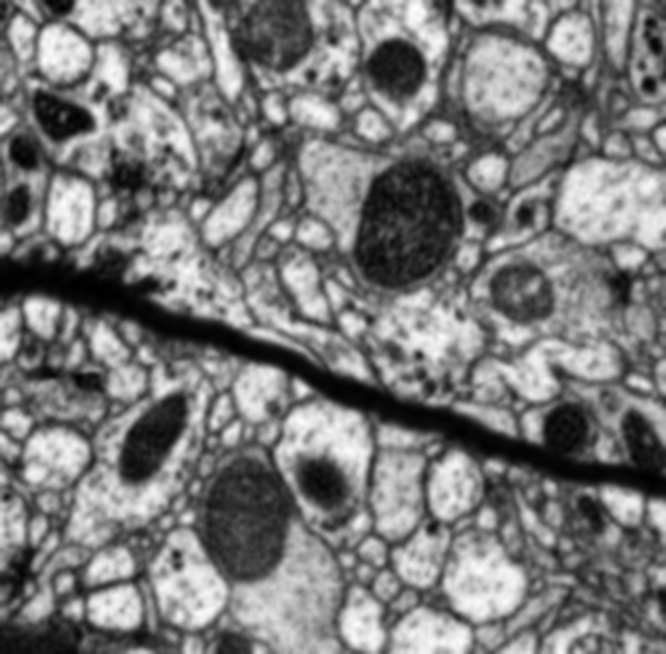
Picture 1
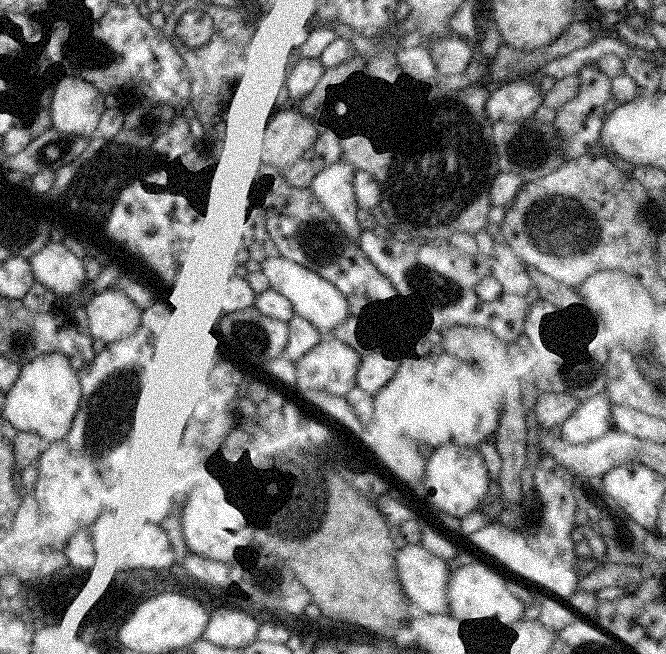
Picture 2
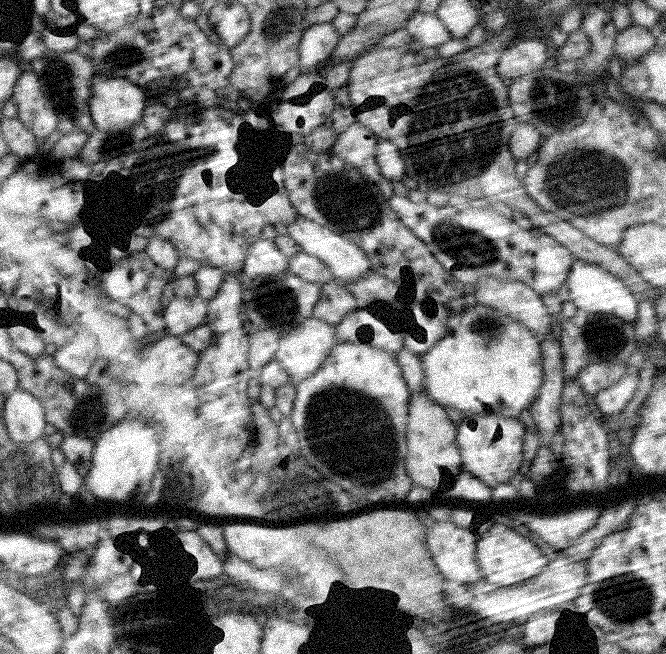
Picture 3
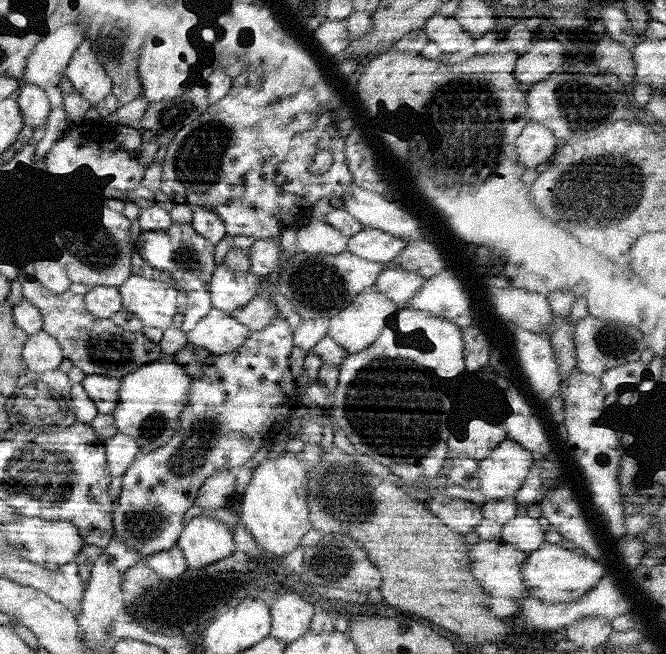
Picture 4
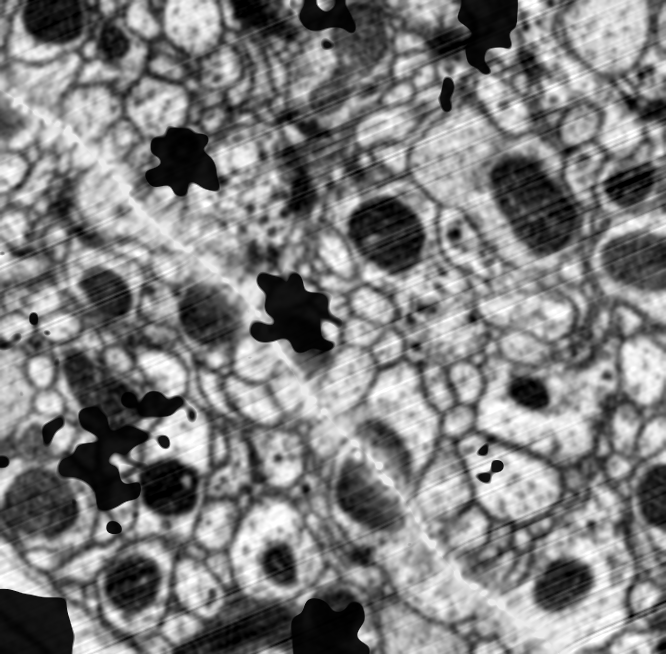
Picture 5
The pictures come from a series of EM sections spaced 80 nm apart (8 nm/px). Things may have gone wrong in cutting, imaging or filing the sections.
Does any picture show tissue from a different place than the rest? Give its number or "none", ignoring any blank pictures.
none

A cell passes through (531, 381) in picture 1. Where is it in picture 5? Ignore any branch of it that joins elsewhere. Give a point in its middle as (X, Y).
(645, 367)

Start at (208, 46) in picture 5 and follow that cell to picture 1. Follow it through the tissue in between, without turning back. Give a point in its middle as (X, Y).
(63, 56)

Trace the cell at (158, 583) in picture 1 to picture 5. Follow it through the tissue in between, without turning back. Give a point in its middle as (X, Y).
(274, 557)

